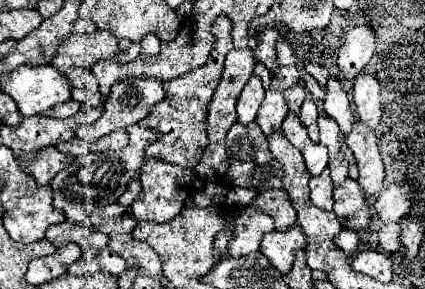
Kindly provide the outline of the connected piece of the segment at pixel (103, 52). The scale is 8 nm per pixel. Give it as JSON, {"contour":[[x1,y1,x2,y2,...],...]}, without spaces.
{"contour":[[95,31,93,35,89,33,71,33,71,37,67,41,61,41,55,59,51,61,53,67,57,67,59,71,67,71,69,67,87,67,91,69,91,65,99,59,125,59,131,61,131,57,127,59,125,53,121,53,121,57,115,57,117,51,117,37,113,37,107,31]]}

